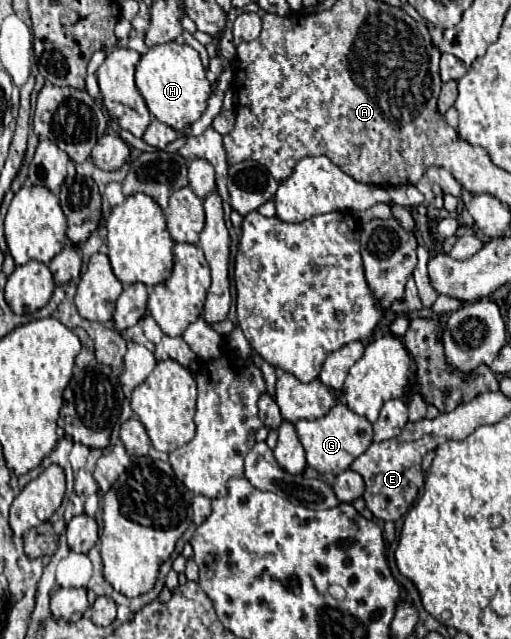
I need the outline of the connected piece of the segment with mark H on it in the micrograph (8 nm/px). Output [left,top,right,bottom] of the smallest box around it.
[135,41,213,131]

